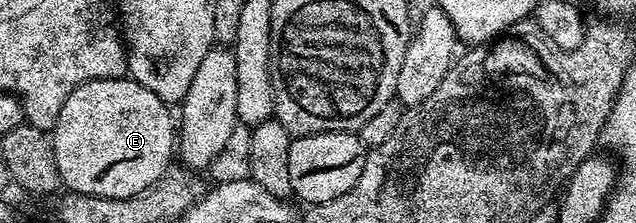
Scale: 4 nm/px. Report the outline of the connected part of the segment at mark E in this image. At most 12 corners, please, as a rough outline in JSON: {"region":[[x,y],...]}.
{"region":[[130,76],[90,78],[50,131],[63,186],[128,198],[177,122]]}

